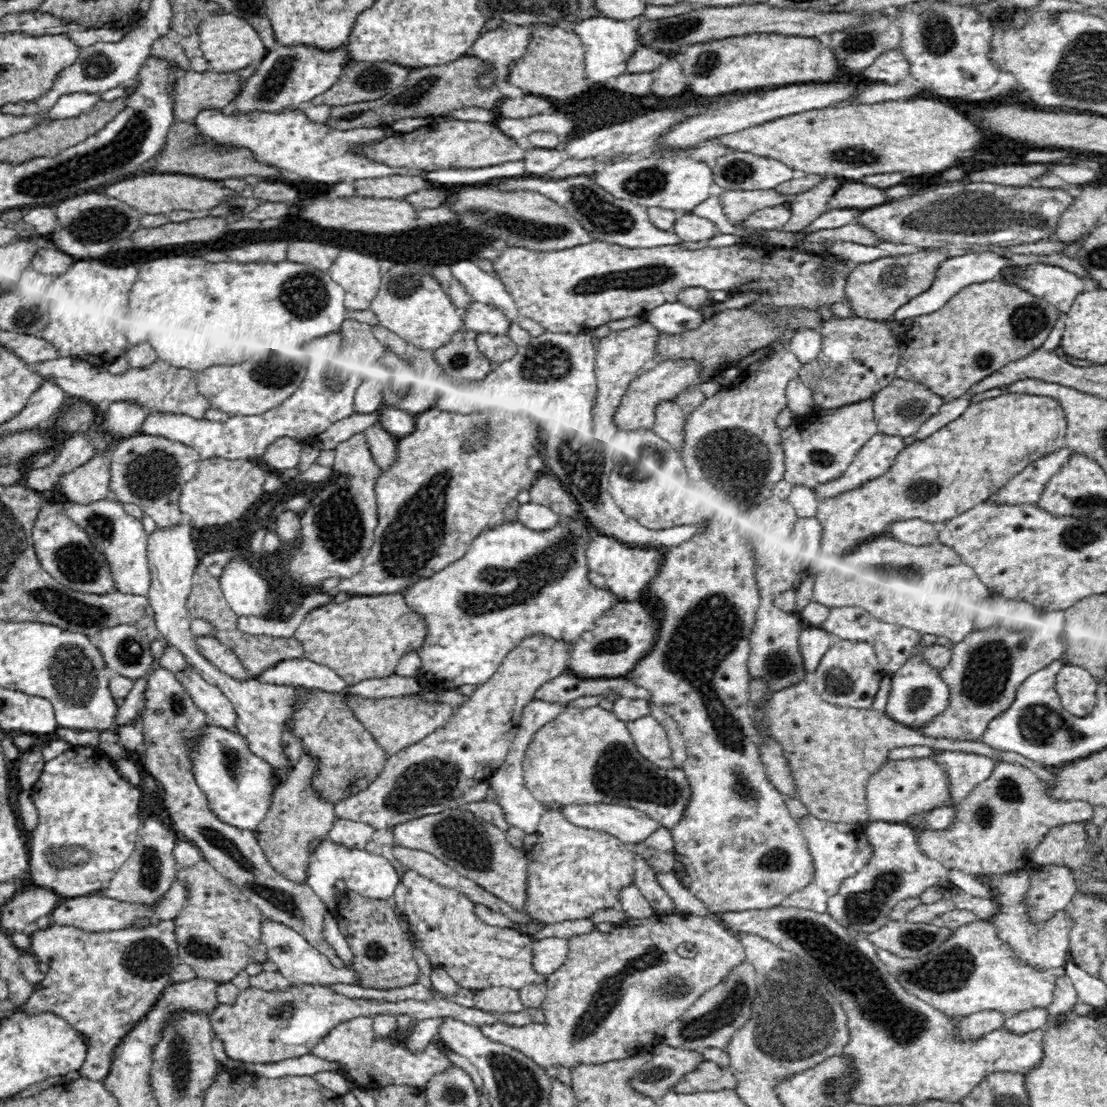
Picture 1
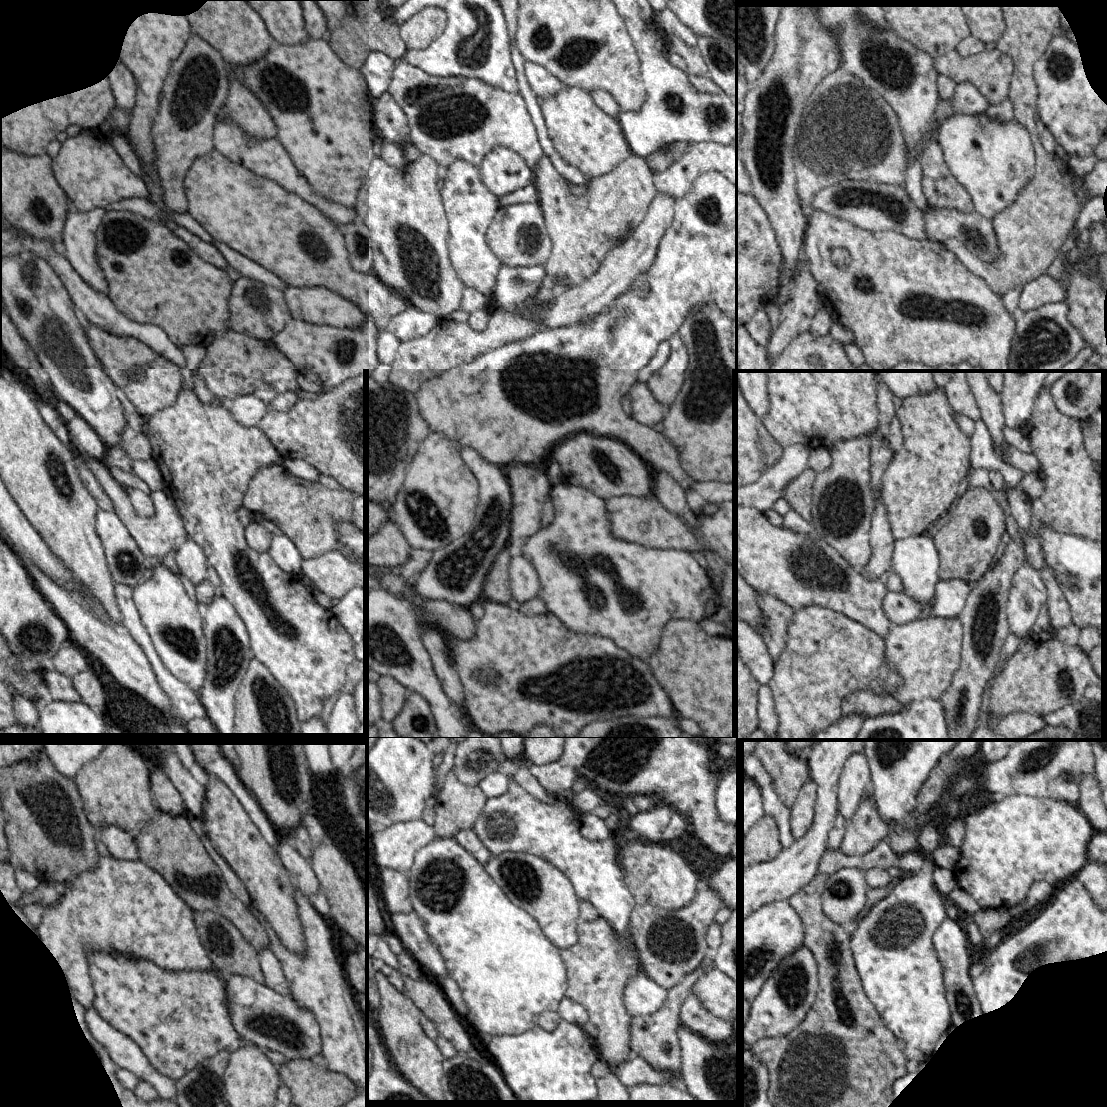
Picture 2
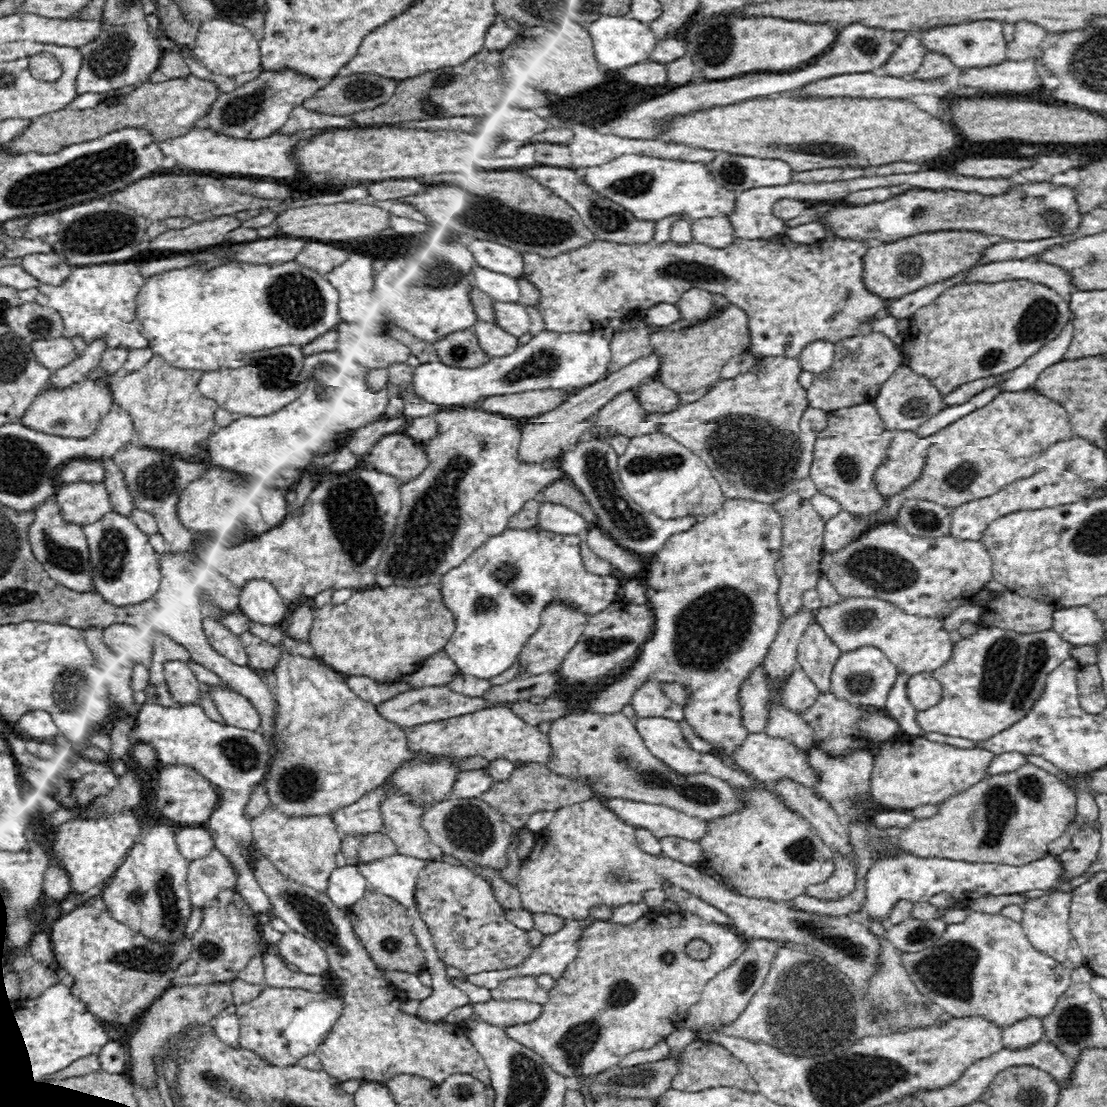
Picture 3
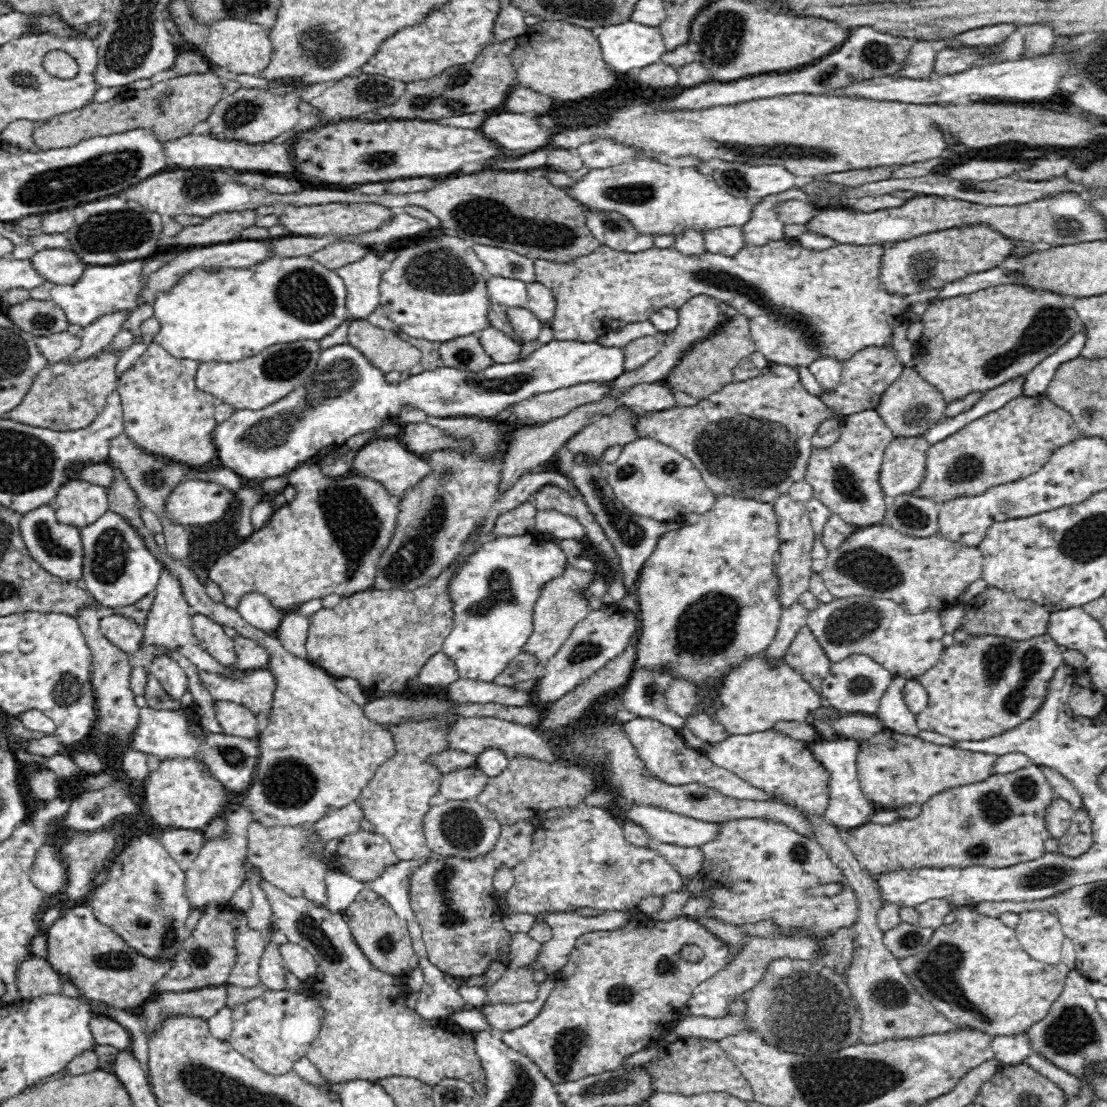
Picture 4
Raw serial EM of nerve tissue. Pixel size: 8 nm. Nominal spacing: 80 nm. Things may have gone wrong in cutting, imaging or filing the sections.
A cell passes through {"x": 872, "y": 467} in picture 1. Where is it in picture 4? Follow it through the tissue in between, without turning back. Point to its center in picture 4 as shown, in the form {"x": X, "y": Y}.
{"x": 904, "y": 467}

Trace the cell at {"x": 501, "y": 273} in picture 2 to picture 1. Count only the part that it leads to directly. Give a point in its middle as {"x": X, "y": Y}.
{"x": 814, "y": 643}

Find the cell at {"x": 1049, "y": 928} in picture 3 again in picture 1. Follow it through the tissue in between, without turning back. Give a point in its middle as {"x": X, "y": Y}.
{"x": 1053, "y": 887}

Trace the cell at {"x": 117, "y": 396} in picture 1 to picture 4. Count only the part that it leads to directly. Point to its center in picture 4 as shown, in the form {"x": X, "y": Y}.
{"x": 165, "y": 414}

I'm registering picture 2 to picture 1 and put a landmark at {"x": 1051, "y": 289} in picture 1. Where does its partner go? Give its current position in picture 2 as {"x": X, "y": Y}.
{"x": 86, "y": 235}

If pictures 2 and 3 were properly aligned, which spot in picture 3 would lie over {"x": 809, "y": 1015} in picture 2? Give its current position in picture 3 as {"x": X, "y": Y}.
{"x": 35, "y": 563}

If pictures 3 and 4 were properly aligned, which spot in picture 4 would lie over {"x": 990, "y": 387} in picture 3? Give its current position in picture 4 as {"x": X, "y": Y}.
{"x": 994, "y": 392}

